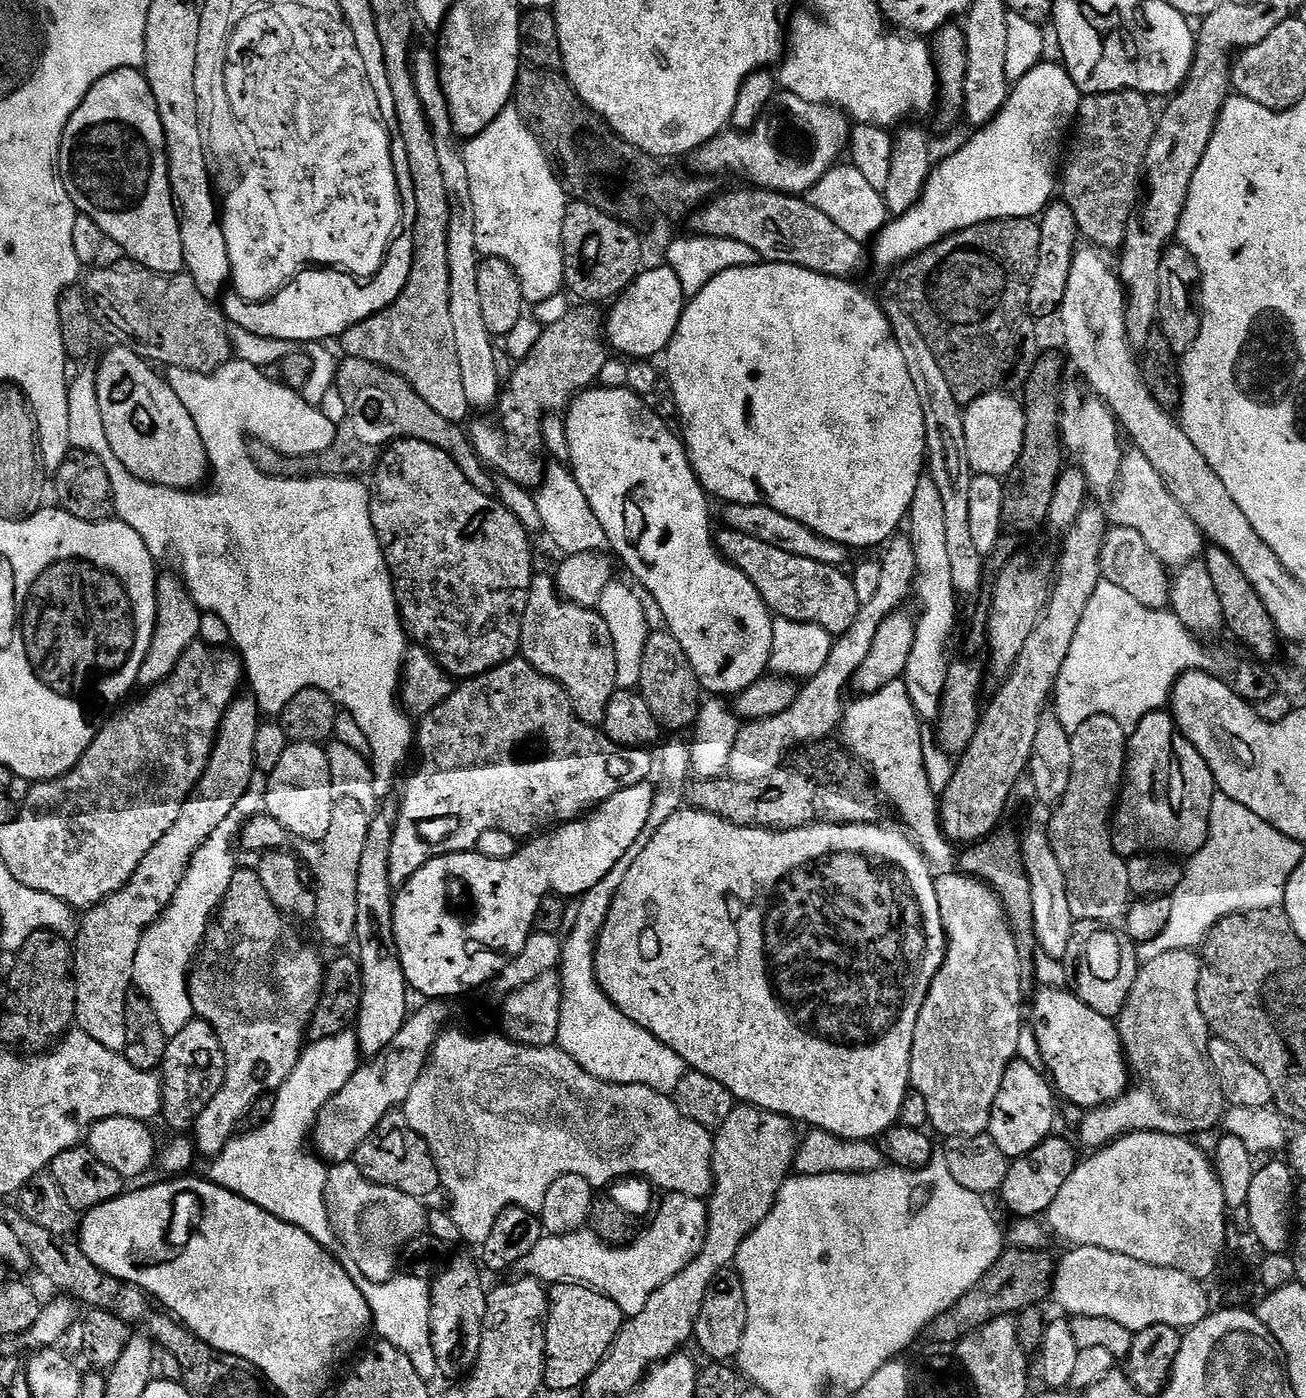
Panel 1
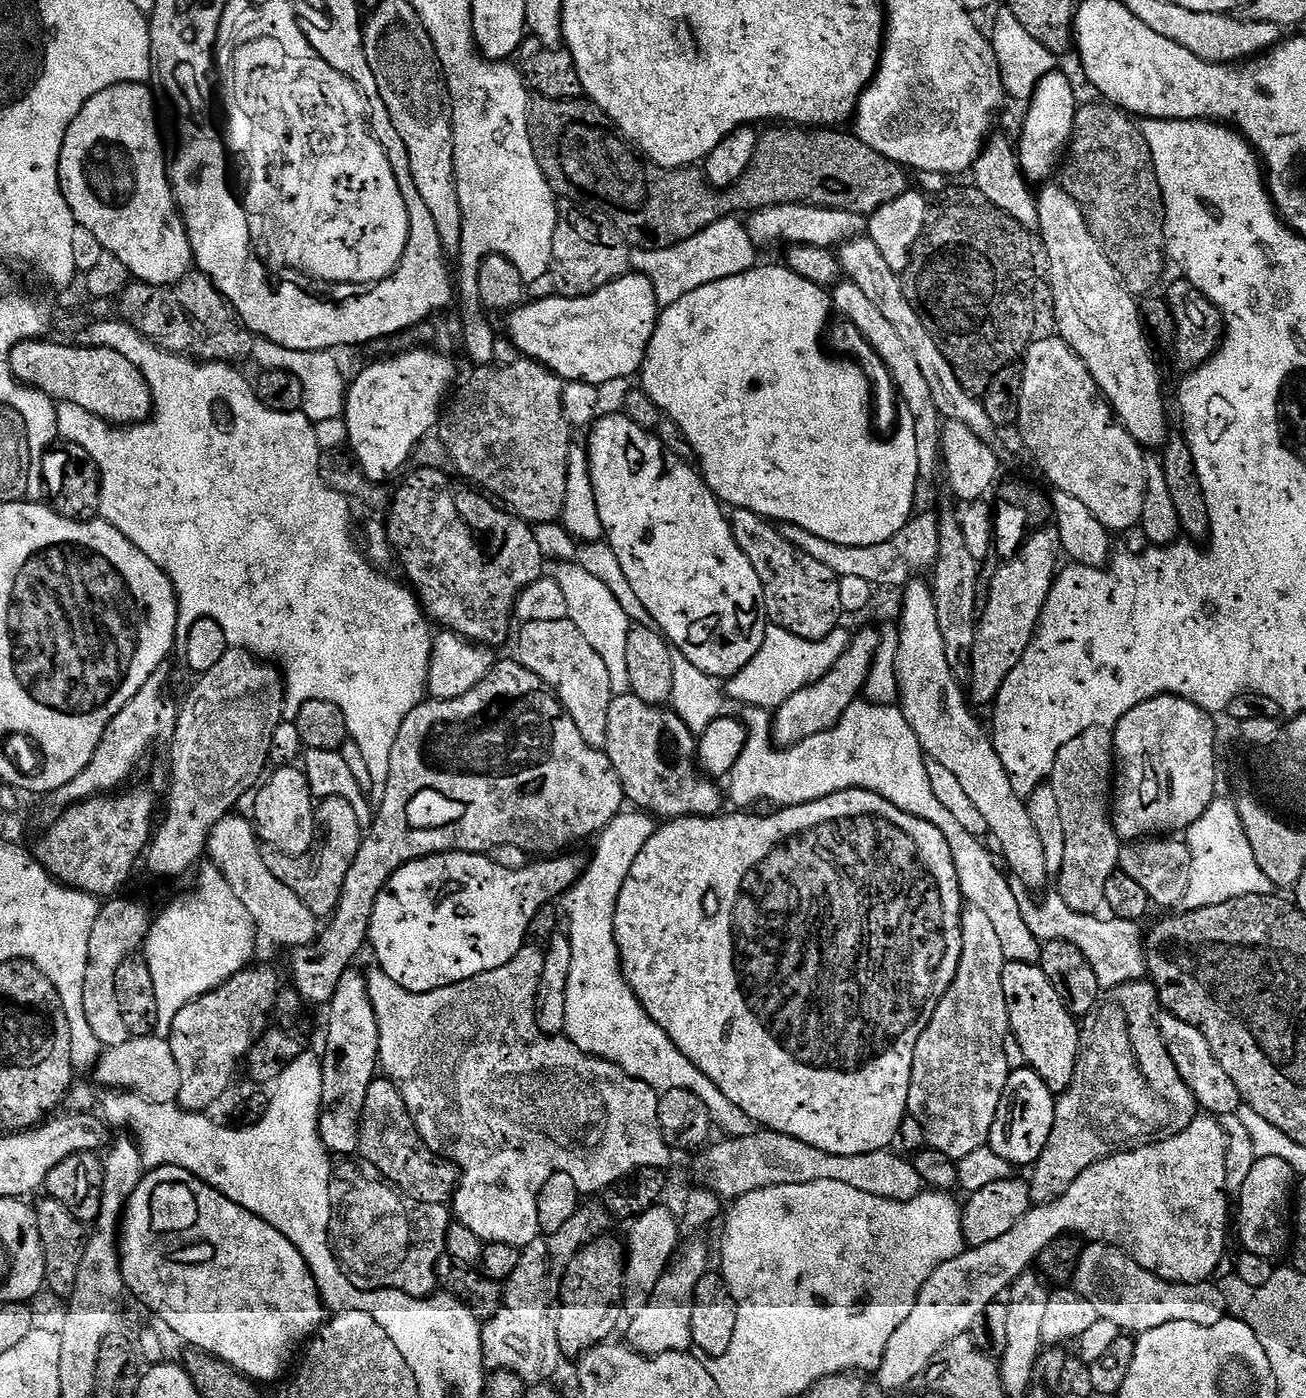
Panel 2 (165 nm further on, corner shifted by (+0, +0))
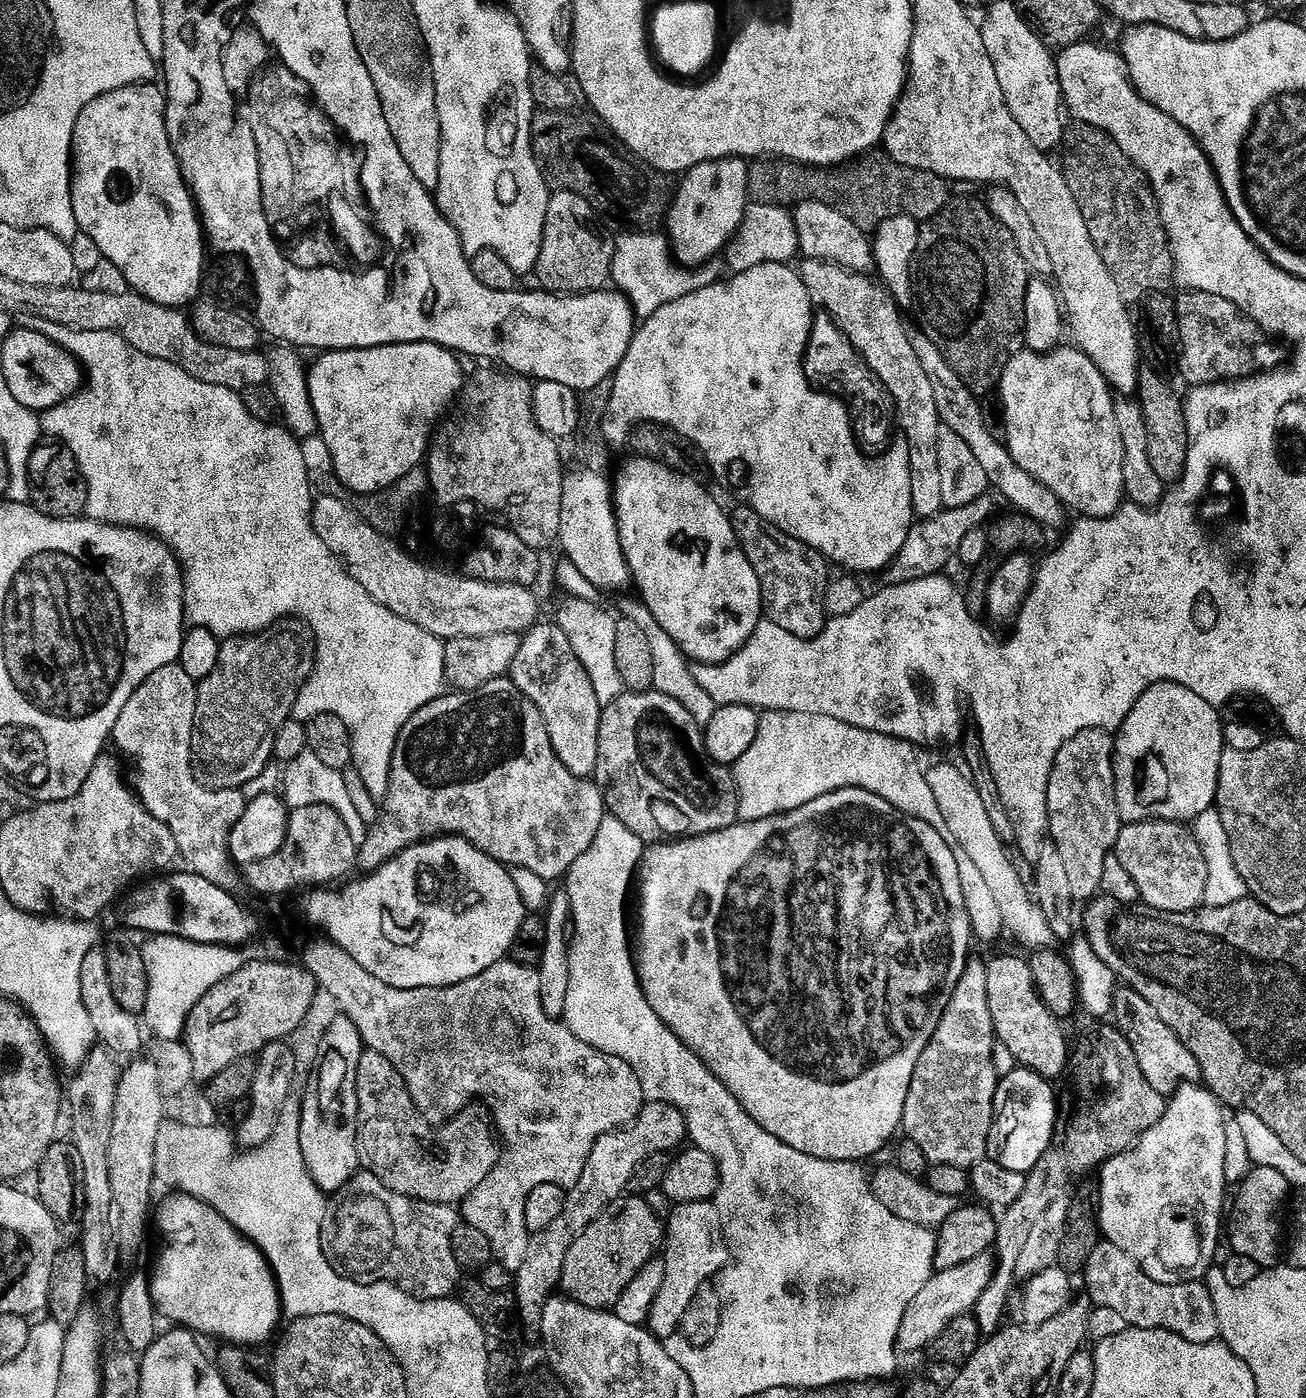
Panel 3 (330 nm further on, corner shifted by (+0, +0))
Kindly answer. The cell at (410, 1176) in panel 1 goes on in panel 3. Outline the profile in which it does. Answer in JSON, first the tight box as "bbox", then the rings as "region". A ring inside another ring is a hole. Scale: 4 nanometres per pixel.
{"bbox":[356,1050,495,1205],"region":[[[365,1050],[362,1054],[356,1089],[360,1107],[358,1143],[362,1149],[363,1159],[366,1161],[367,1171],[380,1179],[390,1190],[409,1196],[411,1200],[421,1200],[431,1204],[463,1205],[465,1192],[471,1191],[480,1180],[483,1180],[495,1160],[495,1148],[492,1146],[485,1119],[479,1113],[479,1109],[466,1112],[451,1126],[441,1123],[439,1128],[431,1128],[420,1117],[420,1112],[416,1109],[419,1108],[418,1101],[412,1097],[412,1092],[404,1081],[404,1075],[386,1057],[371,1050]]]}

